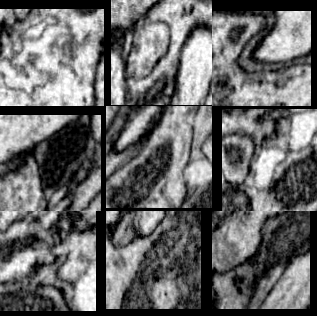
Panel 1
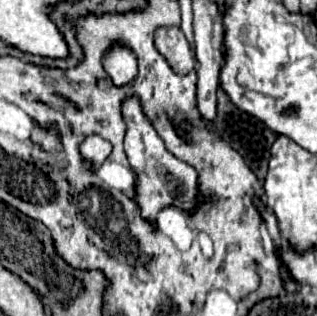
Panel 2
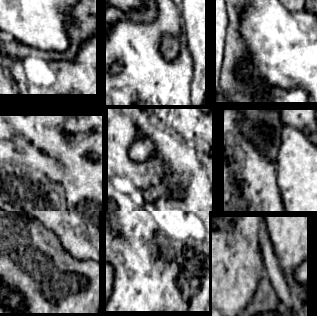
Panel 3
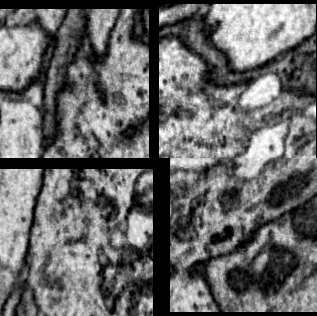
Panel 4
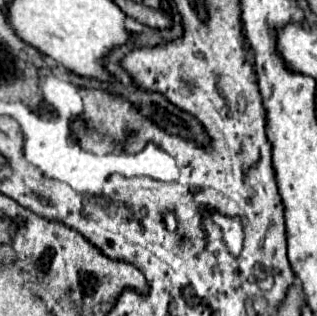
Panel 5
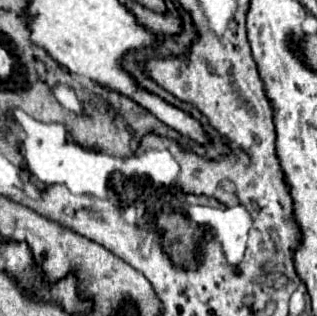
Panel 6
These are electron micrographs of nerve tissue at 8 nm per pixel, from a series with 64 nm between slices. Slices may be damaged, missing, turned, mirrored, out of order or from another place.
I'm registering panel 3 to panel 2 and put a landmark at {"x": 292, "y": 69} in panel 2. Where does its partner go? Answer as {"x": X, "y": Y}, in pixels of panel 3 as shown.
{"x": 296, "y": 65}

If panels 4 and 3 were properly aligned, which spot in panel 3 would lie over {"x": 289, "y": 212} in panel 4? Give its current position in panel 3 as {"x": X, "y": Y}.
{"x": 31, "y": 214}

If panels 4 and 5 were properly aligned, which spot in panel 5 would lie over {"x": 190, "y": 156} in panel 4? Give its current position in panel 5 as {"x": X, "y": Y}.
{"x": 124, "y": 153}

